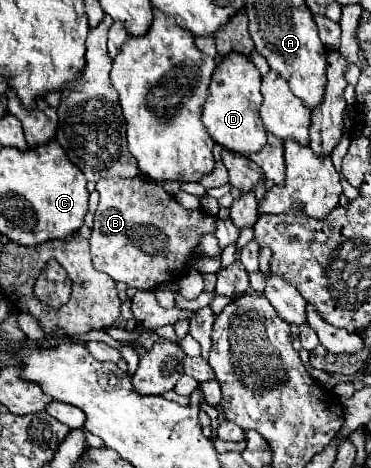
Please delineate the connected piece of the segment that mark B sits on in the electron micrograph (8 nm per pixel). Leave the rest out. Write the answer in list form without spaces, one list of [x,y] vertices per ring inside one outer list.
[[[139,175],[133,179],[99,179],[97,191],[101,195],[99,207],[95,211],[95,225],[91,233],[91,255],[97,271],[107,273],[115,281],[123,281],[139,291],[153,291],[159,285],[169,285],[177,279],[181,269],[191,265],[189,255],[199,245],[203,233],[215,231],[215,217],[203,211],[183,209],[173,195],[155,185],[153,181],[143,181]]]

